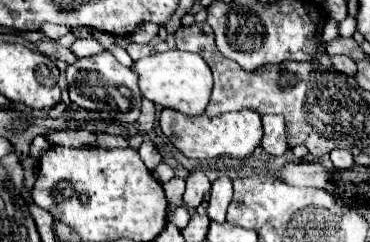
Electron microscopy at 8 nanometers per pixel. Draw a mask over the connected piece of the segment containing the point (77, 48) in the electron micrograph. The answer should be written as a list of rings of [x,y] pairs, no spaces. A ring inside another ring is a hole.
[[[86,38],[86,40],[76,40],[74,46],[72,46],[72,52],[80,58],[84,56],[94,56],[94,54],[100,54],[100,52],[106,52],[108,48],[104,44],[100,44],[96,38]]]

